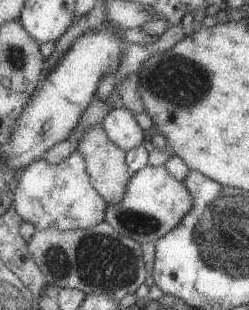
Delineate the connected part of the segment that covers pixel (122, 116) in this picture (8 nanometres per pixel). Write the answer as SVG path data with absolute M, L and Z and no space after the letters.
M119 104L102 117L100 124L109 141L112 141L124 152L144 142L143 130L137 125L132 113Z

